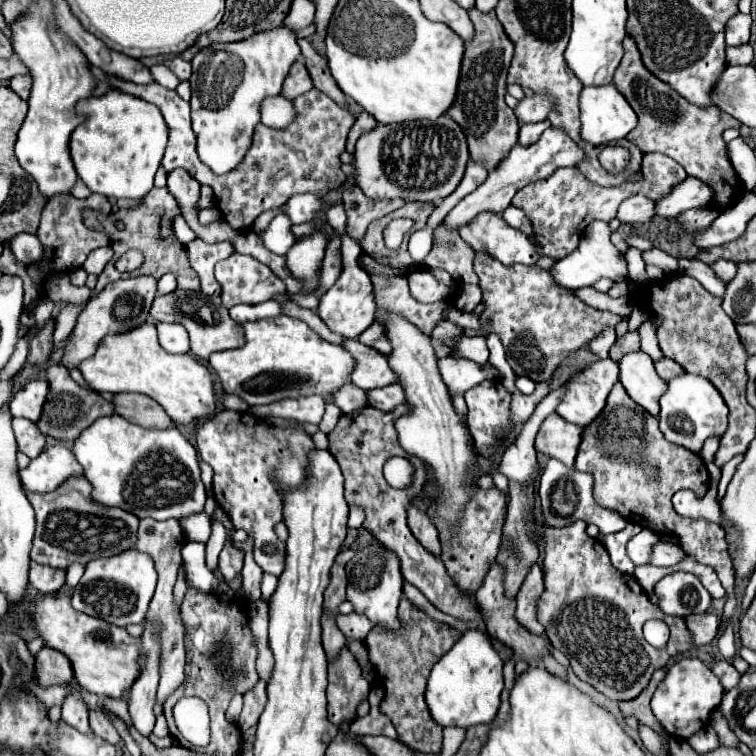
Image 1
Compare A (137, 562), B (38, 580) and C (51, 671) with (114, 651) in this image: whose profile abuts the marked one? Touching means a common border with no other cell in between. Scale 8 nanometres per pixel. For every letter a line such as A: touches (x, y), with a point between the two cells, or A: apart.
A: touches (92, 615)
B: touches (49, 592)
C: touches (66, 658)

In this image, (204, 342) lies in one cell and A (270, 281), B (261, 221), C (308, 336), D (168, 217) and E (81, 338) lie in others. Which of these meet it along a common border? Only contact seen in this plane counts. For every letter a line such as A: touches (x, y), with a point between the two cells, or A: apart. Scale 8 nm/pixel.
A: touches (224, 303)
B: apart
C: touches (233, 348)
D: touches (188, 289)
E: touches (152, 303)

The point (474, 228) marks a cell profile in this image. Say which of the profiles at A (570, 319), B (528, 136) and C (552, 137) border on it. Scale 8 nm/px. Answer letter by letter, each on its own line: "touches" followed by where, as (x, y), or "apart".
A: touches (501, 262)
B: apart
C: touches (476, 218)

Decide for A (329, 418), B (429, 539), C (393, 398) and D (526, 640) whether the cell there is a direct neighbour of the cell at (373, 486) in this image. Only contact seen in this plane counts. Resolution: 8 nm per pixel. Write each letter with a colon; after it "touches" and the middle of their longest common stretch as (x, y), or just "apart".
A: touches (335, 424)
B: touches (414, 535)
C: touches (382, 409)
D: touches (477, 607)

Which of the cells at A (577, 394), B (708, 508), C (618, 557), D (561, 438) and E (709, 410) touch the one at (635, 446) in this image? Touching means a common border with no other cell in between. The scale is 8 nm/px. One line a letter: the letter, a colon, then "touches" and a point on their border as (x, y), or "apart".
A: touches (604, 404)
B: touches (699, 497)
C: touches (636, 523)
D: touches (578, 446)
E: touches (672, 441)

